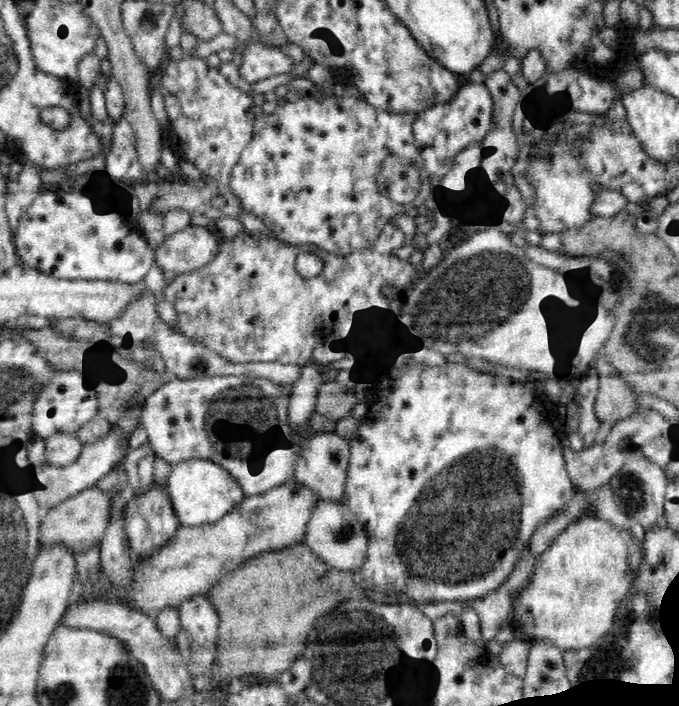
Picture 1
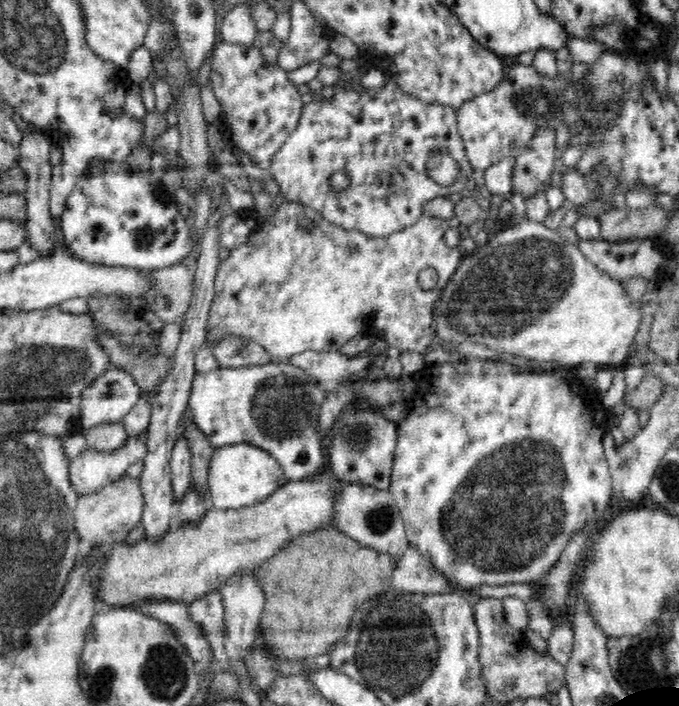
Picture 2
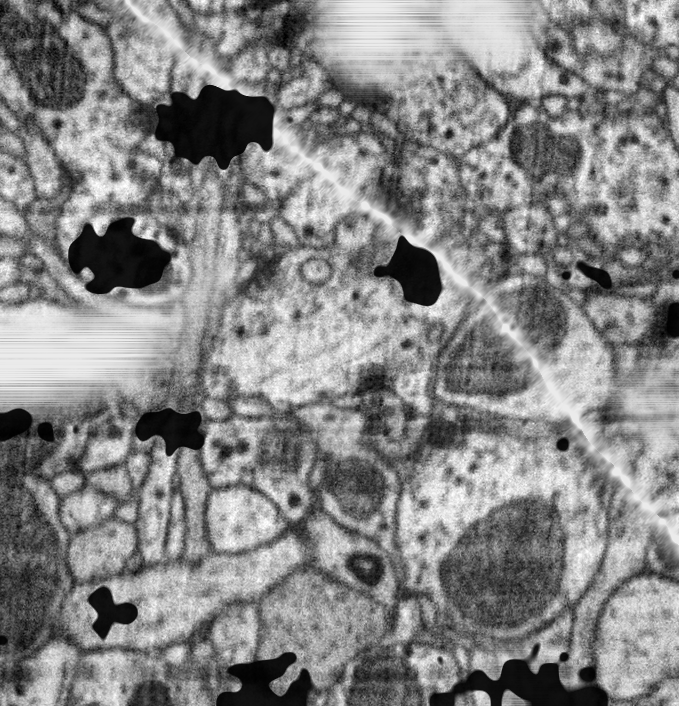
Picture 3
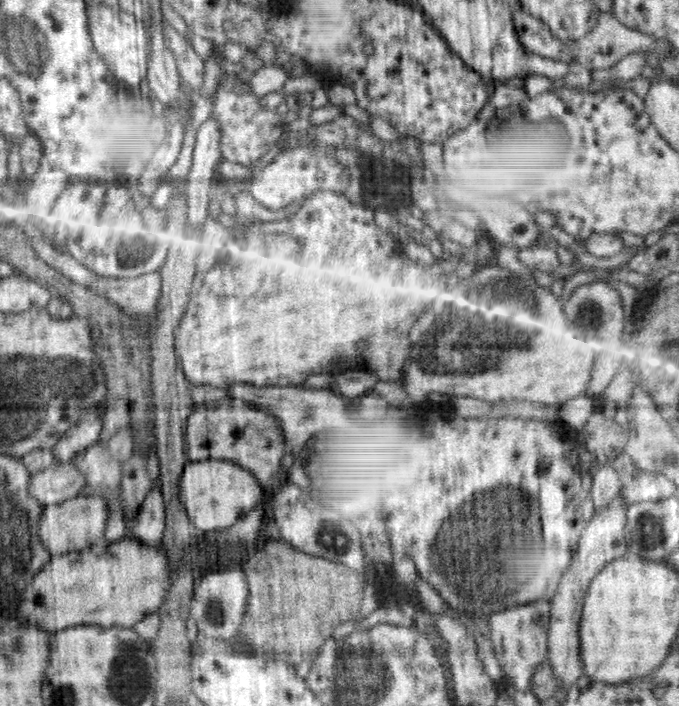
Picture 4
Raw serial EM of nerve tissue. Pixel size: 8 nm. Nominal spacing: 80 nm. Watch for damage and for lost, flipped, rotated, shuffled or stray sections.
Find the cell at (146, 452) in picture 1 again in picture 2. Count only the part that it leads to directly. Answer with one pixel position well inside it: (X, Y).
(181, 458)

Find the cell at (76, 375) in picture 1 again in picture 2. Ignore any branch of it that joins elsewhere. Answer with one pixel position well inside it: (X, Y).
(107, 400)

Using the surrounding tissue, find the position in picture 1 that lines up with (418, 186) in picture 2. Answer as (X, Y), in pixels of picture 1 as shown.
(375, 205)

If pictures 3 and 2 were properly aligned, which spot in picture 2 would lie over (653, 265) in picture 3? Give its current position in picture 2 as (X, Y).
(655, 216)

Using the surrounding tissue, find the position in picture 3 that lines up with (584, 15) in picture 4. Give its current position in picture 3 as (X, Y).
(604, 33)

